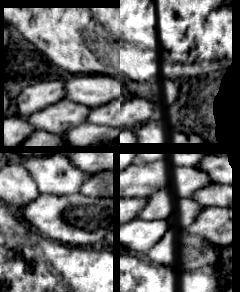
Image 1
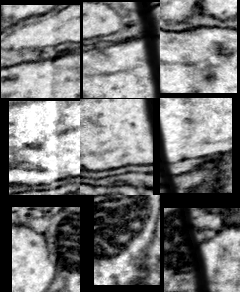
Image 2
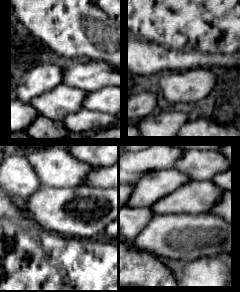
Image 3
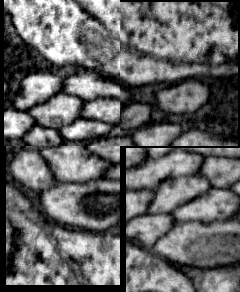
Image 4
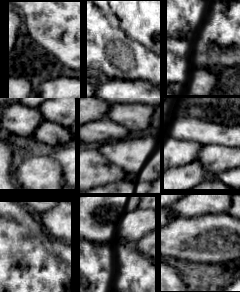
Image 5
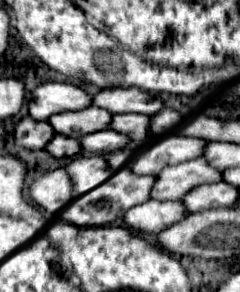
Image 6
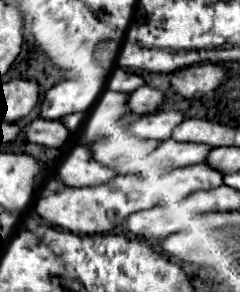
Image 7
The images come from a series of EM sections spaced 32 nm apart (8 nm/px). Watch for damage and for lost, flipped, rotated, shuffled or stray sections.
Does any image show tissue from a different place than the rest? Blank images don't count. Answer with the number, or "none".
2

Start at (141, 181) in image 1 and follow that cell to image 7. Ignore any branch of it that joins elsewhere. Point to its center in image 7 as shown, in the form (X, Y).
(170, 155)

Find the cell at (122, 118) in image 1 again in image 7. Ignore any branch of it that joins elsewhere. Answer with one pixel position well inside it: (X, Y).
(143, 102)

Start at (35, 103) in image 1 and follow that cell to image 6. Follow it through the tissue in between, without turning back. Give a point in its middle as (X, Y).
(53, 98)

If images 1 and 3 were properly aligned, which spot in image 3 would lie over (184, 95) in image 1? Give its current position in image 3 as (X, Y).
(217, 86)

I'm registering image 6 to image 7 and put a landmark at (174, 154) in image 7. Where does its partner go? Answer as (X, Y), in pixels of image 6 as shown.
(175, 149)

